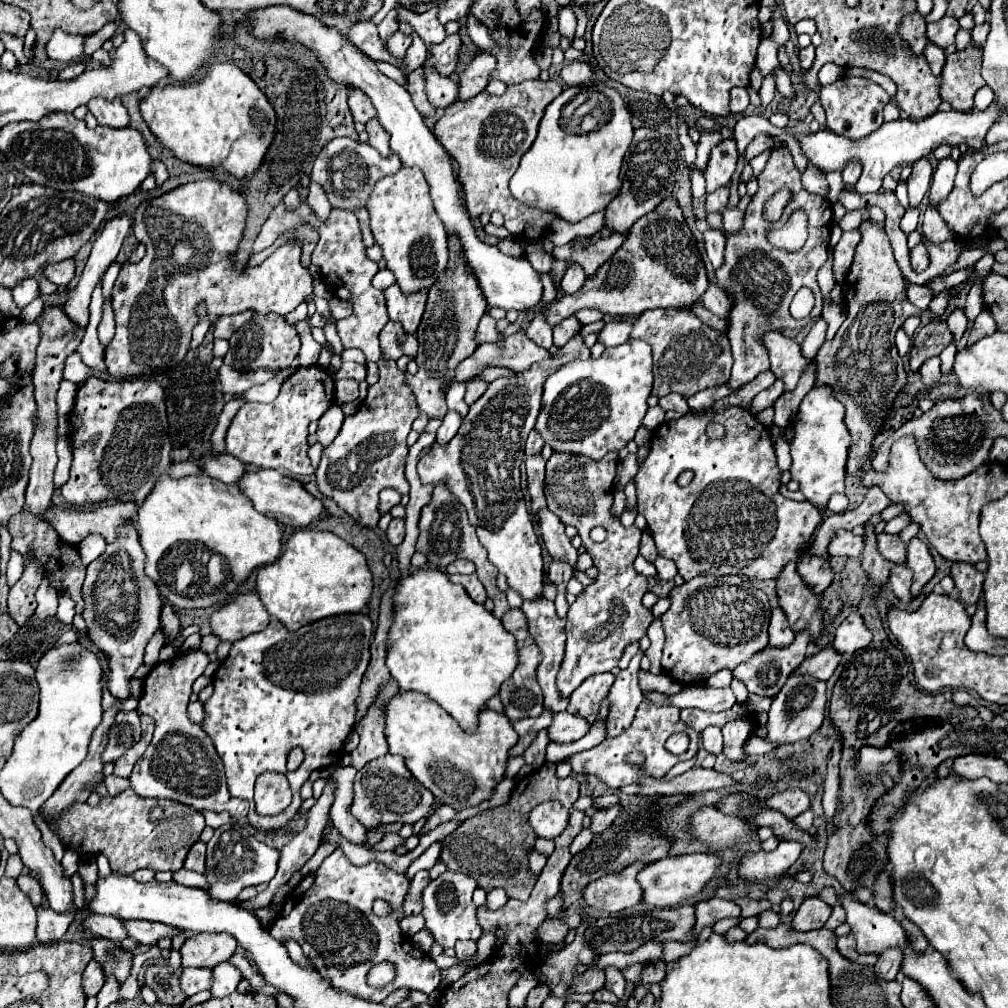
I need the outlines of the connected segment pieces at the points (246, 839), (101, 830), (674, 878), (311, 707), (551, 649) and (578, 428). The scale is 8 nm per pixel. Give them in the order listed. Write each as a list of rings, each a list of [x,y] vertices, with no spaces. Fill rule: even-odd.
[[[240,825],[218,827],[212,839],[208,841],[208,853],[206,853],[206,879],[210,881],[206,891],[210,899],[234,901],[244,887],[268,883],[276,873],[278,857],[280,853],[276,849],[268,847],[256,837],[250,837],[244,827]]]
[[[132,787],[116,797],[102,797],[98,807],[74,803],[74,807],[52,823],[52,831],[58,833],[64,847],[76,849],[80,857],[104,853],[110,867],[124,875],[132,875],[136,869],[178,871],[184,865],[188,849],[198,841],[204,827],[204,815],[200,811],[168,799],[140,797]]]
[[[692,853],[692,855],[678,855],[678,857],[664,857],[660,861],[650,863],[642,873],[638,873],[638,881],[642,883],[644,889],[644,903],[666,909],[674,907],[690,897],[696,897],[708,881],[716,875],[718,867],[722,865],[722,859],[712,853]]]
[[[366,613],[362,615],[336,615],[336,617],[330,617],[330,619],[320,619],[318,623],[310,623],[306,627],[300,627],[298,631],[286,631],[286,627],[272,619],[270,625],[266,627],[266,631],[260,631],[260,633],[252,633],[248,637],[244,637],[242,641],[234,643],[230,653],[228,653],[228,665],[226,665],[226,659],[224,663],[220,663],[218,671],[214,673],[214,695],[204,703],[204,709],[206,709],[206,717],[202,721],[202,725],[206,727],[206,733],[214,739],[214,747],[224,763],[224,769],[226,769],[226,781],[228,781],[228,791],[234,795],[234,797],[242,797],[242,799],[248,799],[250,801],[250,813],[248,813],[248,821],[260,829],[260,831],[276,831],[280,827],[286,825],[286,821],[290,821],[296,811],[300,809],[302,805],[302,799],[300,799],[300,787],[302,783],[308,779],[308,775],[316,769],[324,769],[324,767],[330,767],[334,763],[340,761],[340,757],[344,755],[344,741],[346,737],[350,735],[350,731],[354,729],[354,723],[356,723],[356,699],[360,695],[360,683],[362,683],[362,677],[364,677],[364,671],[368,667],[368,661],[370,661],[370,641],[372,641],[372,623],[370,623],[370,617]],[[294,747],[302,747],[304,751],[304,763],[294,771],[286,771],[286,757],[288,753],[294,749]],[[264,771],[276,771],[276,773],[284,773],[290,781],[290,789],[292,789],[292,803],[288,809],[284,809],[280,815],[270,815],[270,817],[262,817],[256,813],[256,807],[254,807],[254,781],[258,775],[262,775]]]
[[[538,597],[534,601],[524,601],[522,607],[524,615],[528,617],[528,627],[530,627],[530,633],[534,635],[538,647],[542,649],[542,661],[538,665],[538,683],[542,687],[542,693],[544,693],[544,705],[554,709],[556,711],[564,711],[566,705],[568,705],[568,699],[562,699],[556,691],[556,673],[558,673],[558,667],[562,663],[562,657],[564,657],[564,645],[566,645],[566,633],[564,633],[564,625],[566,621],[560,619],[554,611],[554,603],[548,601],[546,597]]]
[[[626,341],[606,349],[600,359],[574,361],[552,373],[544,385],[542,409],[534,429],[554,451],[586,455],[598,461],[606,453],[626,447],[638,427],[642,427],[650,387],[650,345],[644,341]]]

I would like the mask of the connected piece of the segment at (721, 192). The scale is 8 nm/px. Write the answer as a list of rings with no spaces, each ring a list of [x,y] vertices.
[[[722,187],[722,189],[716,189],[714,193],[706,195],[706,211],[712,213],[712,211],[718,211],[718,213],[724,213],[728,209],[728,187]]]

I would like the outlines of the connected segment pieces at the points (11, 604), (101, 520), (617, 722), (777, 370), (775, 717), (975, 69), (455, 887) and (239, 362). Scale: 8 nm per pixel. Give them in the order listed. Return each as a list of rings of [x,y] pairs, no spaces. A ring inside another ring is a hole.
[[[30,553],[28,563],[24,565],[22,577],[16,581],[14,587],[10,587],[10,595],[8,595],[8,611],[20,627],[28,623],[28,619],[32,617],[32,613],[36,609],[34,593],[42,581],[42,577],[44,577],[42,565]]]
[[[116,503],[86,509],[54,507],[52,511],[46,511],[44,519],[54,525],[64,543],[78,545],[92,533],[102,535],[106,543],[114,543],[118,539],[118,529],[134,523],[136,511],[136,503]]]
[[[642,651],[630,661],[630,665],[616,675],[616,681],[608,693],[608,717],[606,717],[606,739],[618,737],[634,721],[636,709],[642,703],[642,693],[638,687],[638,669]]]
[[[778,331],[766,333],[764,341],[768,347],[770,370],[783,381],[784,392],[792,391],[810,365],[810,359],[802,355],[800,345],[794,339],[788,339]]]
[[[790,677],[782,691],[772,701],[764,739],[776,745],[808,739],[822,725],[824,713],[826,713],[826,683],[810,677]]]
[[[974,45],[946,57],[940,75],[940,97],[956,111],[970,111],[974,93],[986,85],[980,75],[980,57],[982,53]]]
[[[446,871],[438,879],[432,879],[422,891],[422,917],[424,929],[432,935],[434,943],[442,947],[454,947],[458,939],[474,939],[478,941],[482,935],[482,927],[476,921],[476,907],[472,903],[472,891],[476,883],[470,875]]]
[[[254,315],[250,323],[244,323],[232,337],[230,337],[230,351],[224,357],[226,365],[236,367],[238,371],[254,371],[260,367],[266,367],[270,371],[278,371],[282,367],[290,367],[292,359],[298,355],[300,349],[300,337],[296,335],[296,329],[286,323],[280,315]]]

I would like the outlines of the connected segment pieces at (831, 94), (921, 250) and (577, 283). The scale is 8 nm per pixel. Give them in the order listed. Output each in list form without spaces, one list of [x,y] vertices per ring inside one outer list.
[[[844,75],[836,83],[820,87],[818,99],[822,107],[826,109],[830,131],[838,135],[846,135],[850,139],[860,139],[860,137],[870,135],[870,131],[876,131],[882,125],[882,109],[890,101],[890,95],[870,79]]]
[[[918,243],[918,245],[910,251],[910,263],[912,263],[912,269],[918,271],[918,273],[922,273],[922,271],[928,267],[930,259],[928,259],[928,251],[926,251],[926,245],[924,245],[924,243]]]
[[[572,263],[572,265],[566,269],[566,273],[564,273],[562,281],[560,281],[560,287],[562,287],[566,293],[572,293],[572,291],[578,291],[578,289],[582,287],[584,279],[586,279],[584,269],[582,269],[578,263]]]

